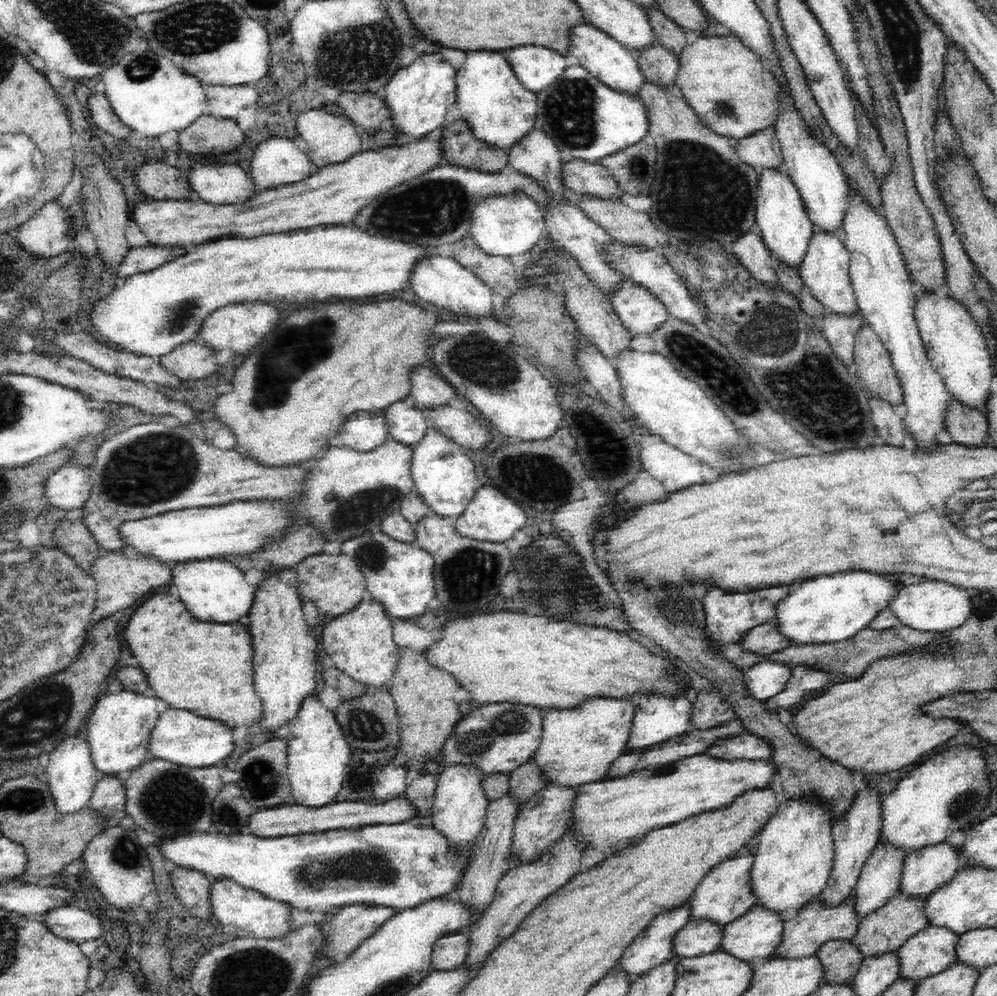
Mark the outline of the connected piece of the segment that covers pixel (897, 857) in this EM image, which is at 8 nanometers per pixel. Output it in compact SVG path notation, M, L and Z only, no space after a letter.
M878 842L862 867L856 892L856 912L860 920L882 907L900 891L903 866L908 850L891 842Z

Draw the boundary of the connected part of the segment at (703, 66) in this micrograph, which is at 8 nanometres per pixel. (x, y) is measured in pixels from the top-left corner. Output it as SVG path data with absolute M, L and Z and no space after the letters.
M701 33L690 41L678 56L676 91L696 111L702 124L714 133L730 138L744 138L758 128L773 126L778 116L776 96L780 85L767 72L748 47L734 34L708 36Z

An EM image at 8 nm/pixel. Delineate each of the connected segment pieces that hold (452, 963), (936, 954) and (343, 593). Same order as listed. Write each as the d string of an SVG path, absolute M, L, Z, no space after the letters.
M457 932L448 933L435 940L432 946L431 966L433 970L452 970L465 964L469 938Z
M929 924L926 928L922 928L920 932L916 932L897 949L900 957L900 976L905 978L913 978L914 980L924 980L928 976L934 976L936 972L946 970L952 962L957 960L958 939L960 934L950 930L947 926L936 926Z
M314 553L292 569L296 571L298 577L299 593L316 604L321 618L340 616L364 600L366 589L364 575L355 560L346 554Z

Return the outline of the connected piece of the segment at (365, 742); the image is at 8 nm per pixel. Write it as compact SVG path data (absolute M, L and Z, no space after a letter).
M390 685L369 687L367 692L350 700L341 700L334 717L344 733L347 743L359 750L384 750L390 744L399 744L399 716Z

